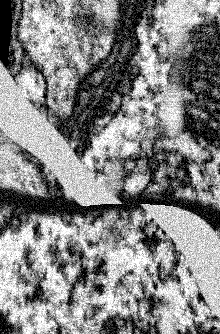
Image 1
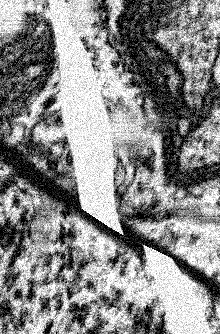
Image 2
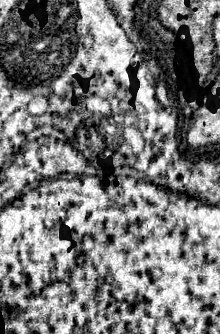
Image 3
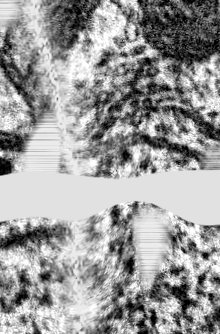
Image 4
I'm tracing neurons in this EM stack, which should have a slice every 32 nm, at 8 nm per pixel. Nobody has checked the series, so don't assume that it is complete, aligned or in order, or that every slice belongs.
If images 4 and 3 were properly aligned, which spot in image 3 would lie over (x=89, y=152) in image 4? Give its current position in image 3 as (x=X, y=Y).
(x=132, y=171)

